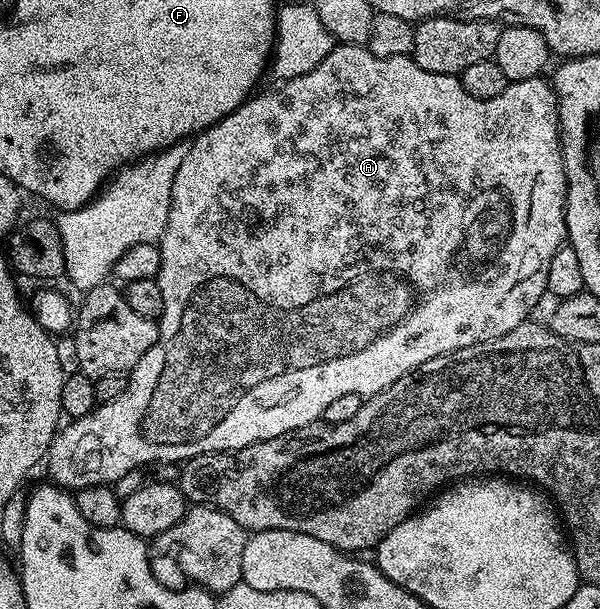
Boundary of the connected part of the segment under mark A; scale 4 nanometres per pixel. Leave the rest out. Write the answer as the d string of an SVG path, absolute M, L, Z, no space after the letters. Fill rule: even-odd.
M340 43L332 46L329 57L325 57L325 61L317 65L317 69L309 69L309 73L301 77L280 82L276 91L267 91L264 95L252 94L247 102L242 103L233 113L226 115L220 123L215 123L206 131L198 132L199 143L195 143L195 151L191 151L191 155L185 155L185 161L181 161L181 169L177 169L177 177L173 177L169 221L165 225L163 236L157 241L161 253L161 269L157 280L164 302L163 312L157 318L159 325L157 341L127 375L125 393L121 393L117 401L100 403L85 417L72 419L66 425L60 426L50 449L47 450L45 468L47 467L48 473L52 475L48 476L64 489L78 489L102 483L115 485L118 484L118 479L125 478L130 471L135 471L146 463L178 464L195 455L208 455L218 451L237 452L254 443L269 441L273 437L288 435L290 431L307 427L310 423L316 422L325 413L325 409L329 409L330 403L337 401L337 397L345 397L345 393L357 393L364 397L376 395L378 391L384 391L401 377L419 370L425 361L433 357L448 355L450 351L496 339L509 333L509 329L517 329L517 325L528 322L533 305L537 305L537 297L541 297L547 291L549 261L553 261L553 253L557 253L557 249L564 246L567 239L567 178L559 144L559 98L555 96L554 86L548 80L546 83L545 80L546 78L536 77L522 79L516 83L508 82L507 87L497 97L478 99L469 97L469 93L465 93L465 85L460 76L429 73L406 55L377 57L373 52L368 51L366 46Z

